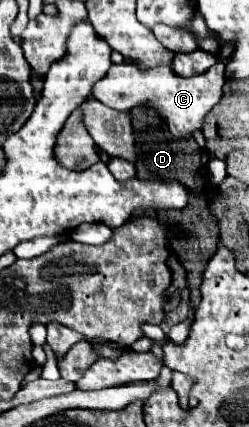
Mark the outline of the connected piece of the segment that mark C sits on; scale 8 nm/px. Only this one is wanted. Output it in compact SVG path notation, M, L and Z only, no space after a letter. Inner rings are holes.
M130 62L122 64L112 64L110 70L102 80L96 82L92 88L92 96L100 100L102 104L116 108L116 110L130 110L140 104L150 104L154 106L162 118L166 118L170 132L174 138L184 138L186 134L192 134L194 130L202 128L202 120L206 112L220 100L222 96L222 86L224 86L224 66L212 66L204 74L190 76L190 78L178 78L174 70L168 66L162 68L150 68L150 70L140 70Z

